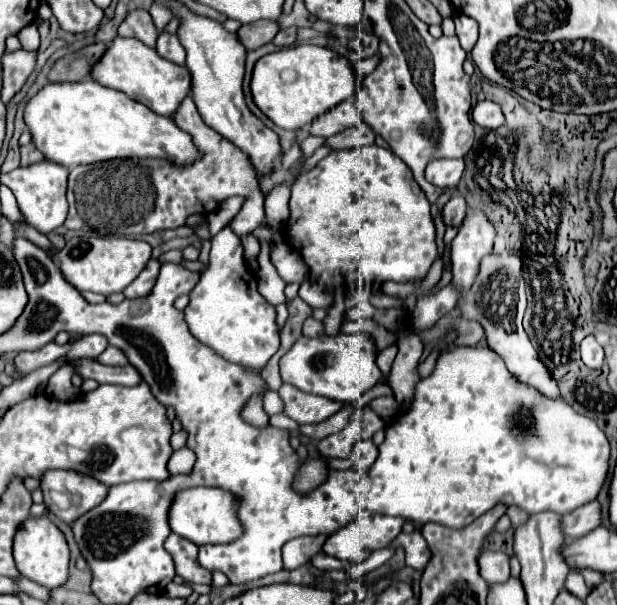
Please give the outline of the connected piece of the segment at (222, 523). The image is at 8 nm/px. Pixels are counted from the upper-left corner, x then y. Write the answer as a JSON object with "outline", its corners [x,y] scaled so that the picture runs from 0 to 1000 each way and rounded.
{"outline":[[[303,807],[284,820],[284,833],[277,836],[277,876],[319,902],[326,899],[371,899],[381,896],[387,886],[394,886],[394,866],[384,853],[387,843],[387,826],[381,817],[365,813],[358,807]]]}

